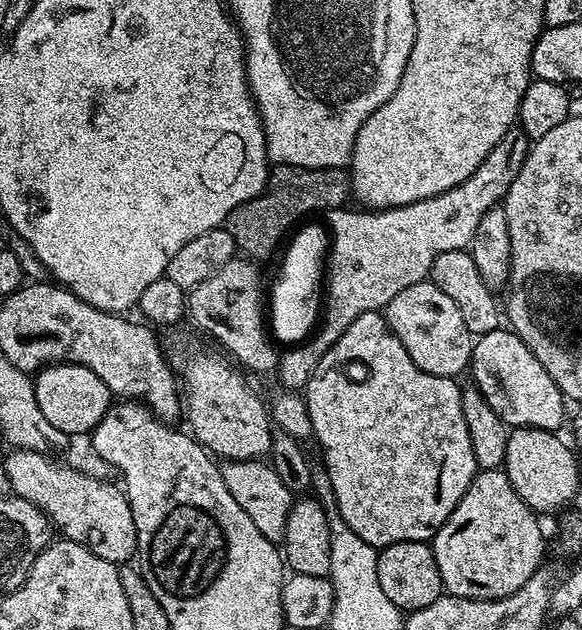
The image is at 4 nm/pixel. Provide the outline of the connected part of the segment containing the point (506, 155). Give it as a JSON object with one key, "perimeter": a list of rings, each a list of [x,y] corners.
{"perimeter":[[[512,127],[504,135],[504,139],[500,139],[500,143],[496,143],[496,147],[488,151],[488,159],[484,159],[484,163],[480,163],[480,167],[476,167],[476,171],[472,171],[472,175],[468,175],[464,183],[440,195],[377,211],[363,211],[358,207],[329,210],[324,219],[332,238],[328,254],[328,280],[324,285],[324,312],[316,332],[309,340],[305,343],[291,344],[285,350],[287,353],[283,352],[279,356],[276,377],[282,380],[281,388],[286,391],[305,390],[322,356],[333,347],[336,339],[340,339],[340,335],[344,335],[344,331],[348,331],[352,322],[360,319],[360,315],[365,313],[385,310],[386,305],[392,303],[392,299],[396,299],[400,291],[404,291],[404,287],[412,287],[427,280],[436,255],[444,255],[444,251],[466,249],[472,235],[476,235],[476,226],[480,224],[484,211],[505,202],[516,175],[520,175],[520,167],[524,167],[524,159],[530,154],[531,144],[531,138],[527,137],[521,128]]]}

